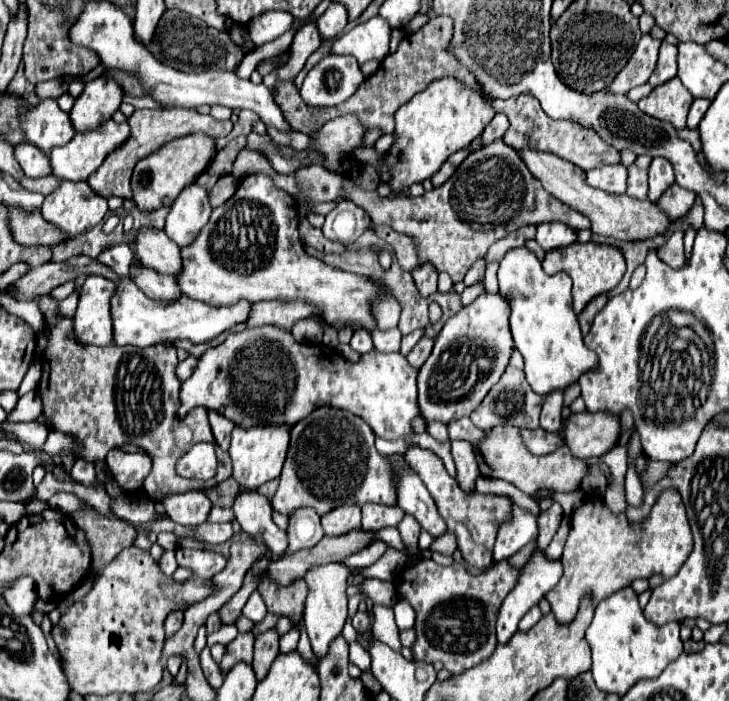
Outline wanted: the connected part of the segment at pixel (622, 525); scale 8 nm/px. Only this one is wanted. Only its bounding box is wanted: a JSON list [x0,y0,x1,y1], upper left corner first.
[545,489,693,623]

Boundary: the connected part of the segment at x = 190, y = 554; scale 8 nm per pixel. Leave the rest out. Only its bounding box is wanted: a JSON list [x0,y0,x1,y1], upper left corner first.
[177,547,225,577]

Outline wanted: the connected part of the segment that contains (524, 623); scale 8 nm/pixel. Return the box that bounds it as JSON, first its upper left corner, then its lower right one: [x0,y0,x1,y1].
[519,605,541,631]

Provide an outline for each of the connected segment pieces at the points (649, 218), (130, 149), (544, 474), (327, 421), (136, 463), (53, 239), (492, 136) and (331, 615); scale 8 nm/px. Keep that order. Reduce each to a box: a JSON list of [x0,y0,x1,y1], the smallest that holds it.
[[519,149,669,243],[87,107,233,199],[473,427,587,495],[271,407,397,517],[105,449,151,495],[9,213,69,247],[481,113,509,145],[305,563,349,659]]

